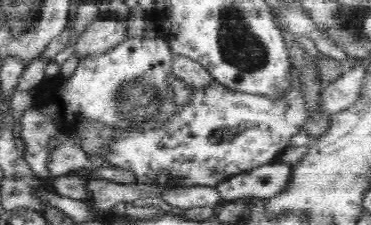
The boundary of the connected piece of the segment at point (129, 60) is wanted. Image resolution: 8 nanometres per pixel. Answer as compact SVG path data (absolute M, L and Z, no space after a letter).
M144 35L127 37L105 54L91 56L91 58L85 58L83 62L79 62L68 79L63 79L59 73L49 82L50 85L35 88L40 94L34 103L21 114L21 120L19 120L21 138L25 144L24 156L33 169L33 173L41 179L49 178L49 154L59 150L59 144L61 144L59 136L69 134L79 145L79 137L75 130L77 130L77 124L81 124L81 122L94 120L94 122L108 124L110 127L114 125L119 125L119 127L138 126L145 123L152 126L153 122L157 120L157 116L163 118L169 116L169 112L173 114L173 108L177 108L173 101L175 93L167 78L167 74L172 71L173 56L171 52L170 44L162 35L154 38L144 37Z

